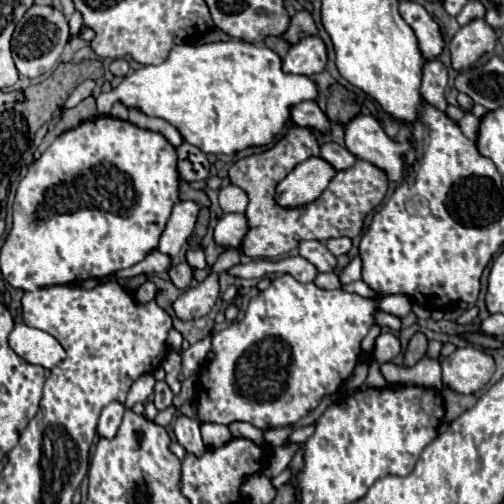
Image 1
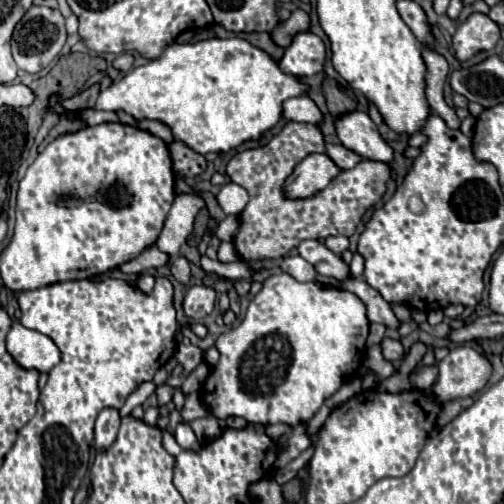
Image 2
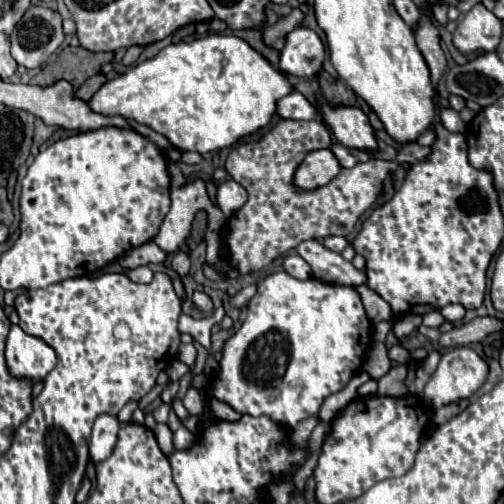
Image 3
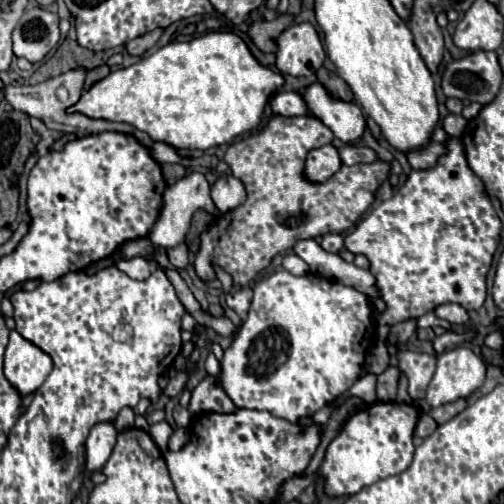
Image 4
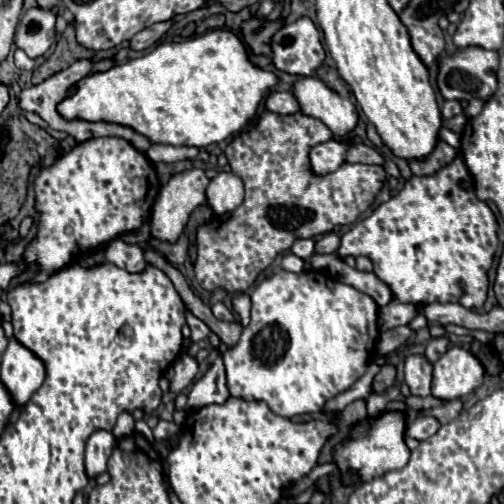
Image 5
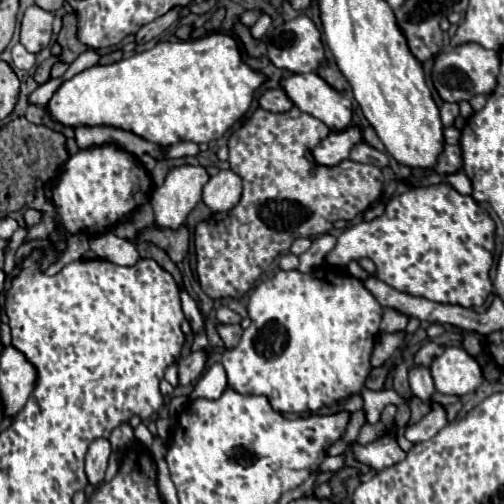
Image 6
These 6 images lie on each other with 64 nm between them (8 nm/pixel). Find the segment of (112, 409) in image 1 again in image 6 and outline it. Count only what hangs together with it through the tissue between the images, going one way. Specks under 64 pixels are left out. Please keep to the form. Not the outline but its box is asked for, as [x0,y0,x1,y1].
[86,440,110,486]

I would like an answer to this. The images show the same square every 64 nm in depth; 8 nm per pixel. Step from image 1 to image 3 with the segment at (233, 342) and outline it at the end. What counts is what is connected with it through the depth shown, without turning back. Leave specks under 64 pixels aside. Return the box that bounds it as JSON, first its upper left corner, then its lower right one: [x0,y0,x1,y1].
[174,272,372,450]

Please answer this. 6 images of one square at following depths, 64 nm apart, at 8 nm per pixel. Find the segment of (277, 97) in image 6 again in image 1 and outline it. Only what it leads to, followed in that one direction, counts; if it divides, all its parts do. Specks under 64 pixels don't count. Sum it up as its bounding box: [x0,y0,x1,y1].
[290,100,330,134]

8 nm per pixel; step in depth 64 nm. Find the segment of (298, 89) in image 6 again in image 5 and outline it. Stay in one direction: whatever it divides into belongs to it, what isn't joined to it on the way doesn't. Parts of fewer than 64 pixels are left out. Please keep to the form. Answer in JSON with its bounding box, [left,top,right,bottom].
[292,76,358,136]

